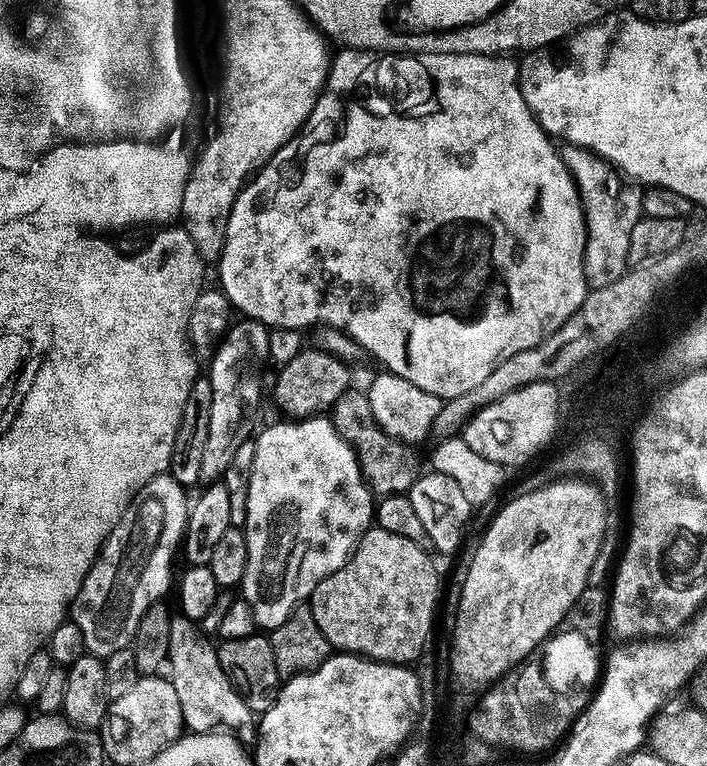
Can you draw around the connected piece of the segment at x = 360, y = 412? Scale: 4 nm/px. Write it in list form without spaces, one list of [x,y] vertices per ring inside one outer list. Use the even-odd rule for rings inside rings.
[[[349,390],[341,394],[341,397],[332,404],[330,419],[332,425],[338,430],[338,434],[342,434],[346,443],[356,451],[364,479],[377,497],[407,493],[412,483],[416,481],[417,469],[412,469],[412,464],[404,453],[407,452],[405,445],[390,438],[390,434],[386,434],[386,430],[378,426],[370,410],[368,397],[363,391]]]

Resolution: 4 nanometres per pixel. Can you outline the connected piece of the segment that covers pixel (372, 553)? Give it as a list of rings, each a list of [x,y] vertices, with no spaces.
[[[373,526],[356,545],[351,558],[334,574],[318,582],[310,597],[312,617],[333,649],[353,656],[365,656],[368,660],[381,660],[384,664],[405,666],[423,654],[430,644],[428,635],[432,632],[436,603],[439,605],[442,600],[442,582],[440,586],[436,564],[424,551],[421,545],[410,542],[410,538]]]

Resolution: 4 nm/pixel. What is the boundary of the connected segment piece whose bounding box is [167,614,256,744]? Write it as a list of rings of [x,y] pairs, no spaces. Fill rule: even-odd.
[[[182,614],[173,615],[171,620],[171,630],[170,630],[170,650],[168,651],[168,679],[171,681],[174,686],[174,690],[177,691],[178,702],[182,705],[182,716],[184,720],[185,727],[192,732],[211,732],[215,730],[225,730],[231,731],[239,737],[240,740],[243,740],[246,744],[251,743],[256,736],[256,714],[253,712],[252,708],[249,707],[247,702],[240,696],[240,692],[233,687],[232,683],[229,680],[229,676],[225,674],[225,671],[222,670],[222,664],[218,661],[218,656],[216,649],[217,647],[214,644],[210,644],[199,632],[197,629],[197,623],[193,620],[186,619]]]

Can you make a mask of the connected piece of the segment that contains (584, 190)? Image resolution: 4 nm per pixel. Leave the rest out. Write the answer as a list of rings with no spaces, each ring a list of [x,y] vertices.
[[[564,146],[559,149],[559,153],[564,160],[564,165],[570,170],[570,174],[574,178],[576,189],[580,192],[580,201],[584,207],[584,221],[586,222],[584,273],[586,274],[586,282],[592,288],[601,288],[623,276],[626,271],[629,261],[630,230],[634,230],[634,226],[642,219],[640,211],[642,192],[639,187],[625,182],[613,165],[606,163],[600,156],[595,156],[593,152],[587,152],[584,148]]]

